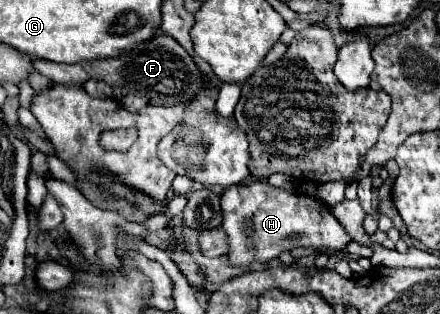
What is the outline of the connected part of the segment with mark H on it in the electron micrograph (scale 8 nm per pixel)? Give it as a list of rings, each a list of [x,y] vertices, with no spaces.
[[[252,181],[228,187],[222,193],[220,203],[224,209],[224,229],[230,243],[230,255],[224,259],[232,265],[268,263],[282,251],[292,251],[296,247],[344,249],[352,241],[340,221],[332,217],[326,203],[304,193],[272,187],[268,181]]]

